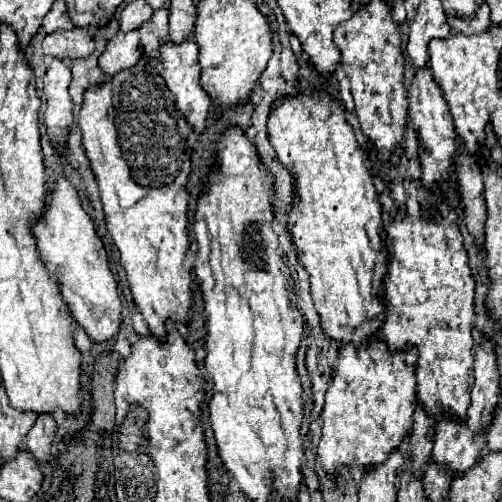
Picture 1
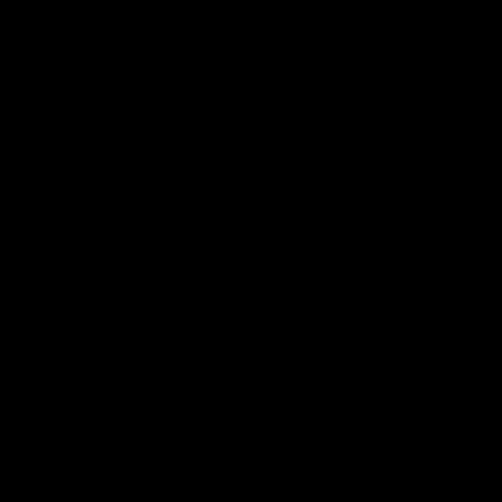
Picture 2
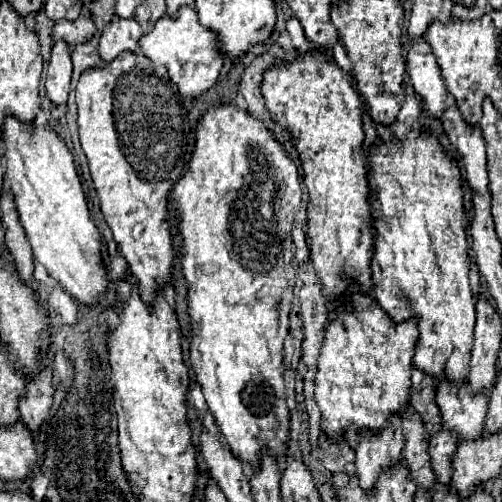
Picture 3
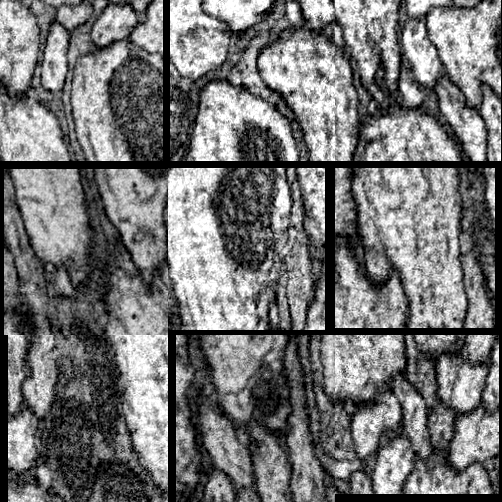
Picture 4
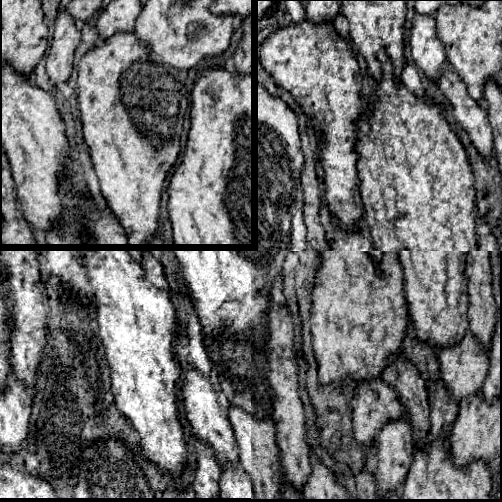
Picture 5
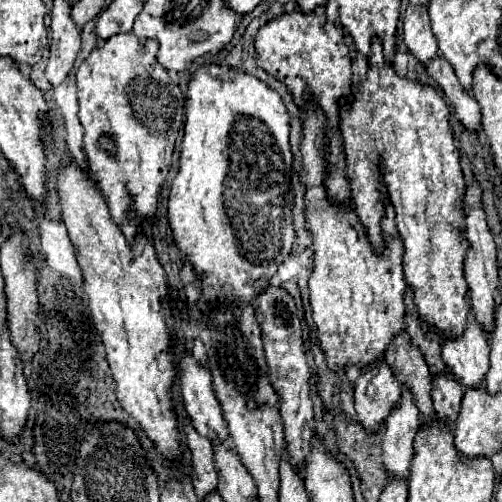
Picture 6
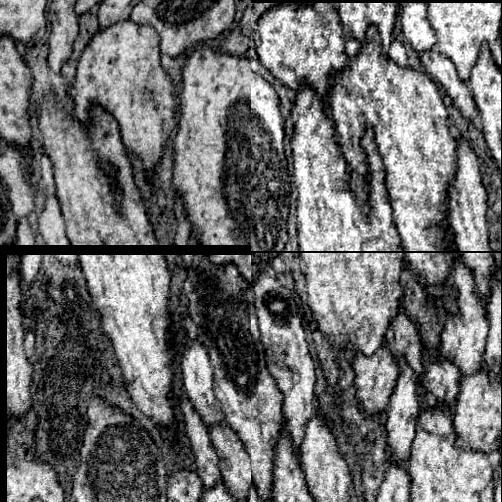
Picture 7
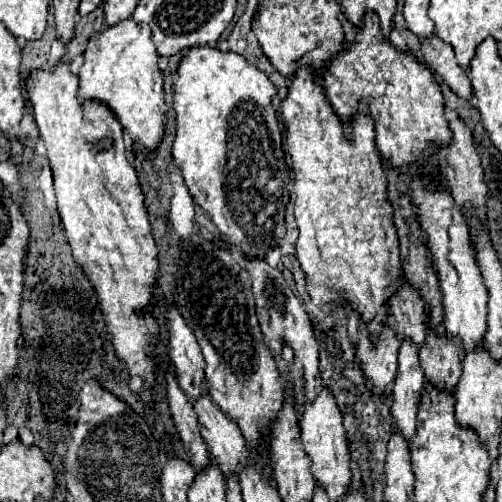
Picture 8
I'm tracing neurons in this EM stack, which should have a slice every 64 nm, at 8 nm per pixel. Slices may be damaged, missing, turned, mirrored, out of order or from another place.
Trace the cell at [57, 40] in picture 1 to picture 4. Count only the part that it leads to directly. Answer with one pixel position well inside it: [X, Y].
[71, 17]

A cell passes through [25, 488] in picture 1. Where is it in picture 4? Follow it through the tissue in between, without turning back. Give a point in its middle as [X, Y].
[18, 439]

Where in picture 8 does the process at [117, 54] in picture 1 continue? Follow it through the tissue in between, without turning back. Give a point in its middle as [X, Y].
[122, 3]

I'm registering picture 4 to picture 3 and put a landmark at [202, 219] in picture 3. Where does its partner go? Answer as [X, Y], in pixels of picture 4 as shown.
[191, 213]

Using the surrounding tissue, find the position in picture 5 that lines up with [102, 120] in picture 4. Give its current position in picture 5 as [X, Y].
[108, 119]

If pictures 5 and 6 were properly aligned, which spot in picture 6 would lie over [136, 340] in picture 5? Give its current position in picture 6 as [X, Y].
[137, 345]

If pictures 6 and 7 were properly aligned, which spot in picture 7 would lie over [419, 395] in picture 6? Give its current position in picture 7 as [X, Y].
[417, 396]

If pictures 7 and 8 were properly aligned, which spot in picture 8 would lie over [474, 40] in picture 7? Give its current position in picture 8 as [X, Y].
[476, 38]

